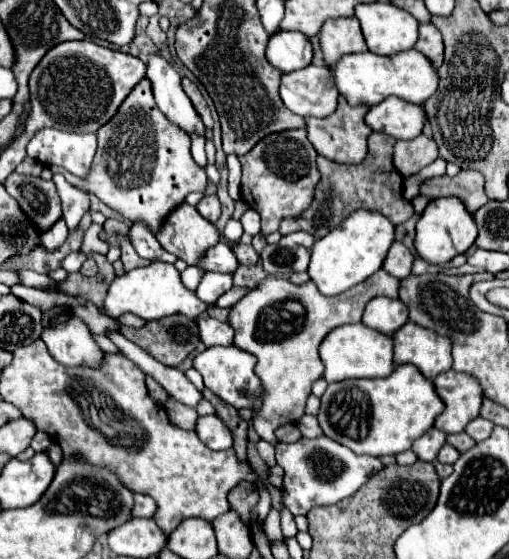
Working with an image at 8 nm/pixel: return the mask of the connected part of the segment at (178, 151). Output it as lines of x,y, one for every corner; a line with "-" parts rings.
141,80
135,86
135,90
119,106
115,118
111,118
111,122
107,122
105,126
99,128
97,138
99,138
99,148
97,148
95,160
91,164
89,176
87,178
77,178
77,176
73,176
71,172
65,170
65,178
71,184
79,186
81,190
85,190
89,194
95,194
103,204
107,204
109,208
113,208
115,212
119,212
127,220
147,224
151,234
159,232
159,228
163,226
167,216
177,206
181,206
185,202
185,196
189,192
205,192
207,174
191,158
191,152
189,152
191,140
189,140
189,136
183,130
179,130
179,126
169,122
167,116
155,106
155,100
153,100
153,94
151,94
151,84
147,80

